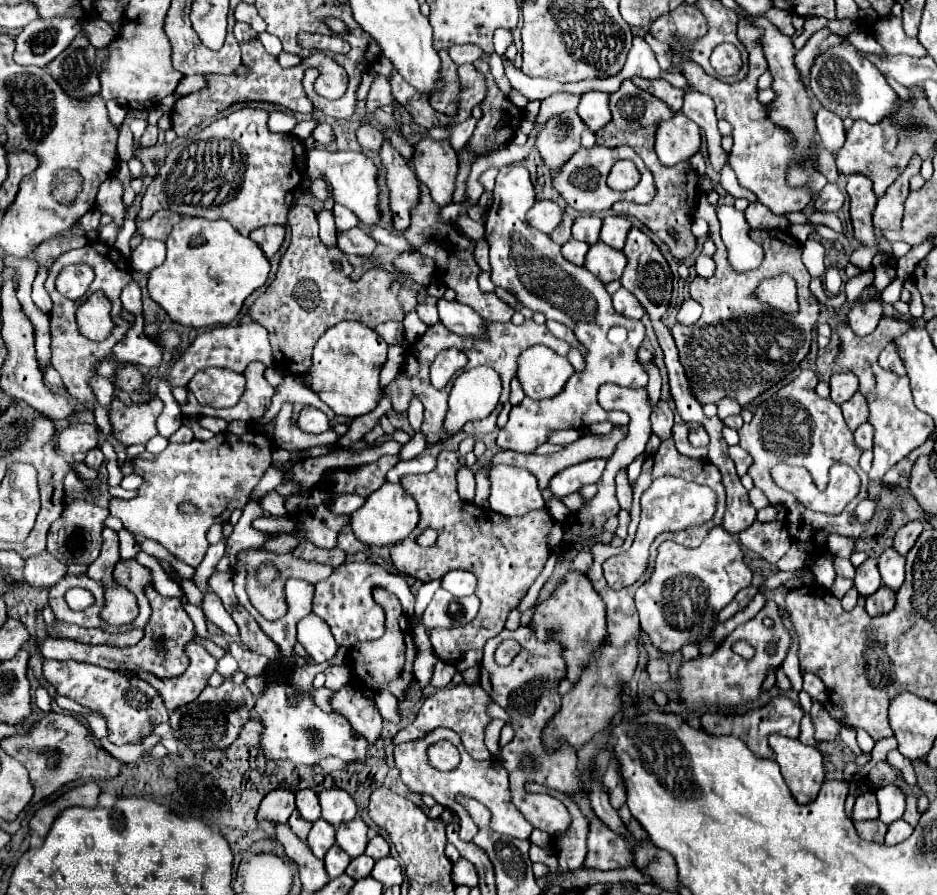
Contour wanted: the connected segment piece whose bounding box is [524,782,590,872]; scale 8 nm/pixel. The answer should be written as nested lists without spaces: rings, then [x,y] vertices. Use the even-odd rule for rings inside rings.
[[[526,782],[524,784],[528,792],[544,792],[544,794],[552,794],[554,798],[560,798],[570,813],[572,822],[568,826],[568,830],[564,834],[560,834],[560,838],[556,840],[556,848],[558,848],[558,872],[576,872],[584,868],[584,858],[586,858],[586,838],[588,838],[588,818],[582,814],[577,804],[575,804],[570,796],[566,796],[564,792],[556,792],[552,788],[540,786],[536,782]]]

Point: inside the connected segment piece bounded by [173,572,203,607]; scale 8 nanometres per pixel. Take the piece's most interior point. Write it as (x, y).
(194, 595)

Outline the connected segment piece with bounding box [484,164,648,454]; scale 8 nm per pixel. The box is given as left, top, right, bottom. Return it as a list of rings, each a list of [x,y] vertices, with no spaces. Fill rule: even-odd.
[[[510,164],[498,170],[494,186],[494,202],[486,214],[486,240],[490,244],[490,264],[492,264],[492,282],[500,288],[510,290],[524,306],[534,312],[542,312],[548,320],[562,322],[570,326],[576,338],[588,348],[586,370],[572,374],[564,392],[550,400],[532,400],[524,398],[518,406],[510,410],[508,424],[498,432],[498,446],[502,450],[516,452],[534,452],[540,444],[546,442],[546,436],[554,430],[566,428],[588,428],[594,422],[610,422],[614,426],[624,426],[630,422],[624,412],[608,412],[598,400],[596,392],[602,384],[614,382],[630,388],[644,388],[648,384],[648,374],[636,358],[636,350],[644,340],[644,324],[640,320],[630,320],[616,314],[612,298],[606,292],[604,284],[590,274],[584,266],[568,262],[560,254],[560,246],[552,242],[548,234],[542,234],[528,226],[526,212],[534,206],[536,192],[530,182],[530,174],[522,164]],[[622,326],[626,330],[626,340],[612,344],[608,340],[608,330]]]

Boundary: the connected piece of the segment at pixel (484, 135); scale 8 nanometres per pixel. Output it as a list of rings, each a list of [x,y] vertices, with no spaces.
[[[478,60],[476,66],[478,66],[480,72],[486,74],[486,80],[488,80],[488,96],[486,96],[486,100],[484,100],[484,106],[482,106],[484,116],[482,116],[482,120],[478,122],[476,132],[474,132],[474,136],[468,140],[468,146],[464,146],[464,150],[462,150],[460,156],[458,156],[458,158],[460,158],[460,170],[458,170],[456,192],[454,192],[454,202],[458,202],[458,204],[466,202],[466,198],[468,198],[468,196],[466,196],[466,182],[468,182],[468,174],[470,174],[472,162],[474,162],[478,156],[486,156],[486,154],[490,154],[490,152],[494,152],[494,150],[500,150],[506,142],[510,142],[510,140],[514,138],[516,128],[518,128],[520,122],[522,122],[522,110],[516,110],[516,106],[508,100],[508,96],[502,94],[502,90],[500,90],[498,84],[494,82],[494,76],[492,76],[490,70],[488,70],[488,64],[486,64],[484,60]]]

